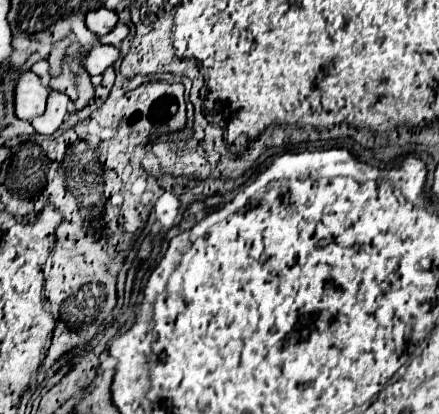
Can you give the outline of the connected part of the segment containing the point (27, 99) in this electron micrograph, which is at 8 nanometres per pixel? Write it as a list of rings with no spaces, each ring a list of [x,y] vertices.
[[[24,72],[16,84],[16,116],[22,120],[32,120],[44,114],[48,96],[50,88],[42,84],[40,76],[34,72]]]

